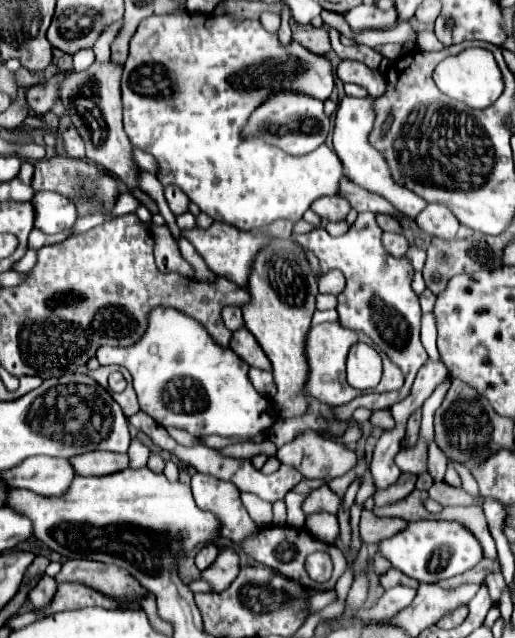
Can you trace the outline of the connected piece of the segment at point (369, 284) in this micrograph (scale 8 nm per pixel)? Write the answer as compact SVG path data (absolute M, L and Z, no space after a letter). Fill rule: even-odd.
M361 212L357 216L355 224L339 238L329 236L325 228L295 236L295 240L319 260L321 274L327 274L329 270L343 272L347 282L345 282L343 292L339 292L339 296L337 296L337 300L339 300L337 312L339 312L341 326L365 332L405 374L405 384L397 392L373 393L373 396L361 395L345 406L337 406L337 408L333 406L331 408L333 416L345 424L351 422L351 414L357 408L385 409L387 406L393 406L393 402L399 402L401 398L405 398L413 386L413 380L415 380L419 368L427 362L427 354L425 354L425 348L419 338L419 328L421 328L419 298L411 290L411 280L413 280L415 270L405 256L395 258L385 252L385 248L381 244L381 234L383 234L383 230L377 226L375 214Z

